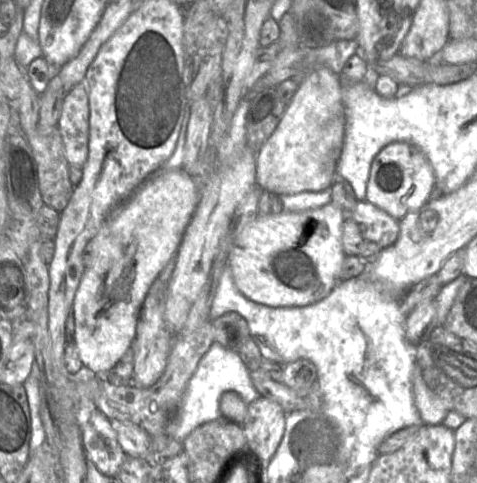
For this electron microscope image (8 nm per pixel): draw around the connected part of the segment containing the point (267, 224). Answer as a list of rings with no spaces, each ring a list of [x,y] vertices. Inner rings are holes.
[[[332,202],[313,210],[257,216],[236,236],[228,255],[228,266],[237,289],[248,299],[269,307],[303,307],[329,296],[340,282],[346,256],[342,246],[346,216]]]

